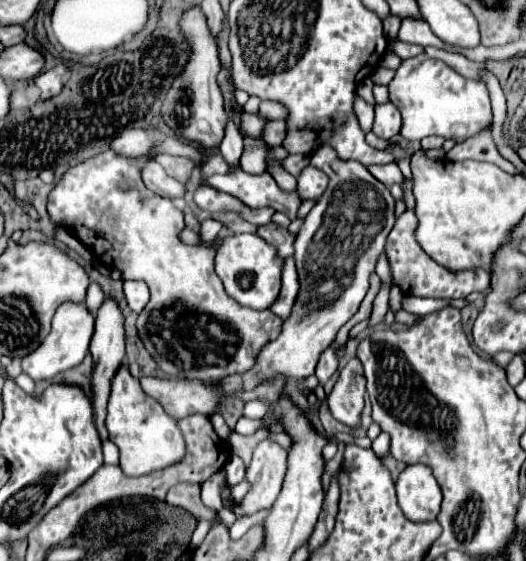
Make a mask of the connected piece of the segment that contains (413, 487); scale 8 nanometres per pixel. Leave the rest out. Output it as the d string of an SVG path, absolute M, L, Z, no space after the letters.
M419 464L407 466L397 480L397 500L411 522L437 520L441 510L441 490L431 468Z

